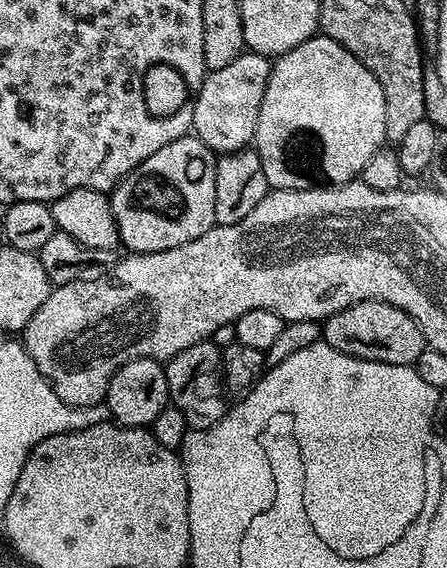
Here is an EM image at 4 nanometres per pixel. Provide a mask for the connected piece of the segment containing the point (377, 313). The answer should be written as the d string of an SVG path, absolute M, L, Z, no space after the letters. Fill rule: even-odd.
M361 301L336 311L322 325L321 340L336 347L336 351L344 351L344 355L393 365L414 365L420 359L420 351L428 348L417 323L400 307L383 301Z

